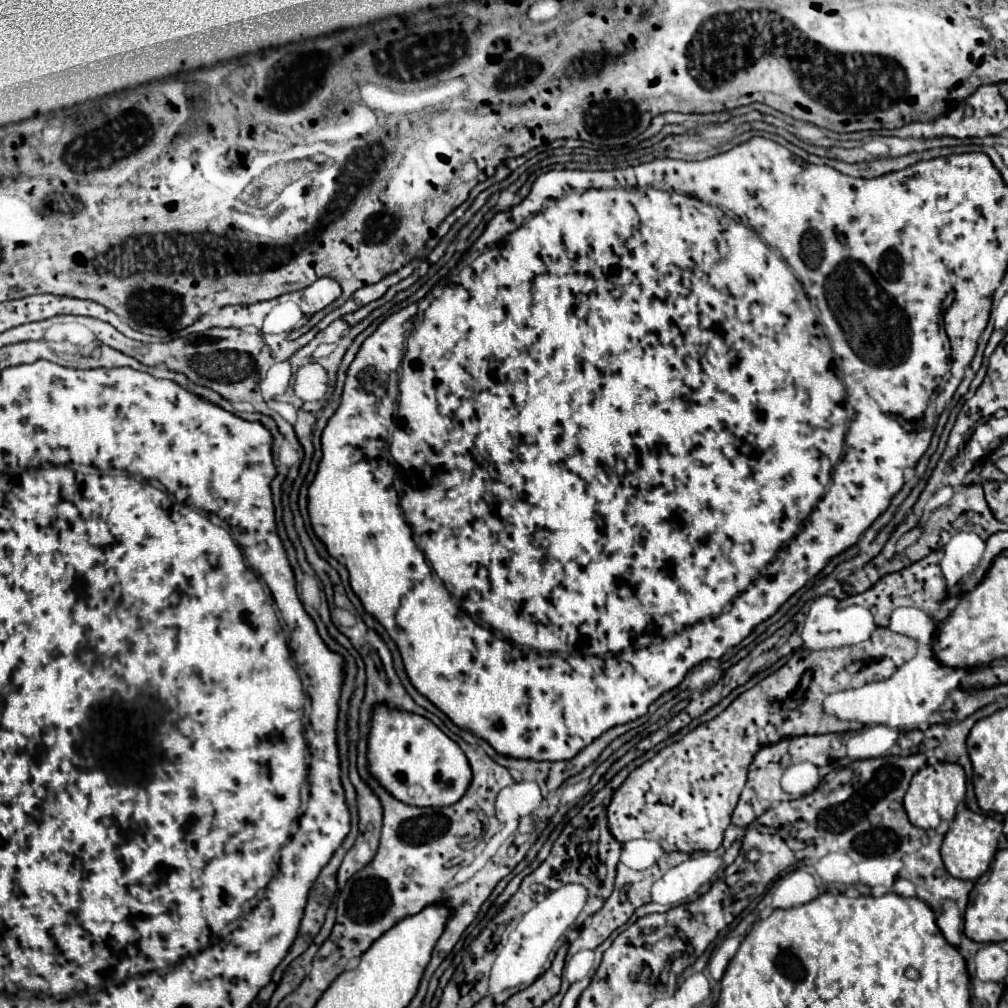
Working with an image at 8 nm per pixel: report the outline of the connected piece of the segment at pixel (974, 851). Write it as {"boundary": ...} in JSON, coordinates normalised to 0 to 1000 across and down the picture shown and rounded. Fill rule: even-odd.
{"boundary":[[[965,804],[951,806],[947,810],[941,825],[938,827],[938,833],[934,839],[934,849],[936,849],[939,865],[947,871],[953,871],[953,873],[973,871],[981,863],[983,853],[987,851],[991,829],[995,827],[993,821],[995,821],[993,815],[989,815],[987,812],[983,812],[979,808],[969,808]]]}

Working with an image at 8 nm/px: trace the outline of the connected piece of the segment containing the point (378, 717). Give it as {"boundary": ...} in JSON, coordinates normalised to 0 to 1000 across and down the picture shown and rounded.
{"boundary":[[[372,700],[366,726],[366,764],[398,796],[410,800],[447,800],[467,778],[467,762],[459,744],[428,714]]]}

